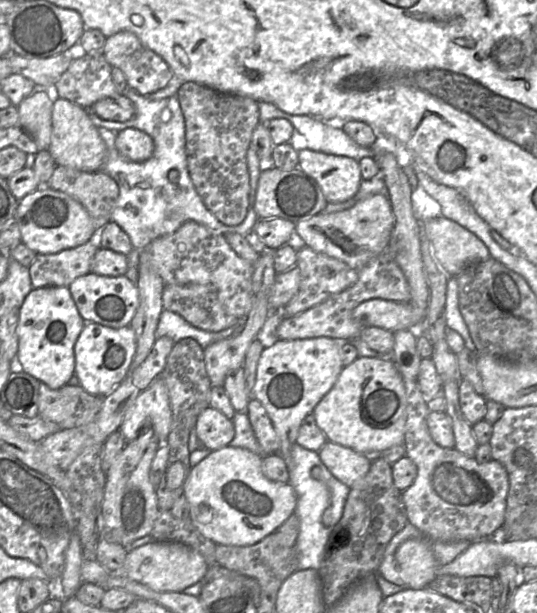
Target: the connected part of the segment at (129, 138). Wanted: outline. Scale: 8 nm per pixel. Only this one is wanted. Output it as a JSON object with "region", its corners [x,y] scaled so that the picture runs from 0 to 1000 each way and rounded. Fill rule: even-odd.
{"region":[[[236,209],[218,215],[214,240],[222,251],[248,264],[268,264],[287,248],[287,230],[274,217]]]}

